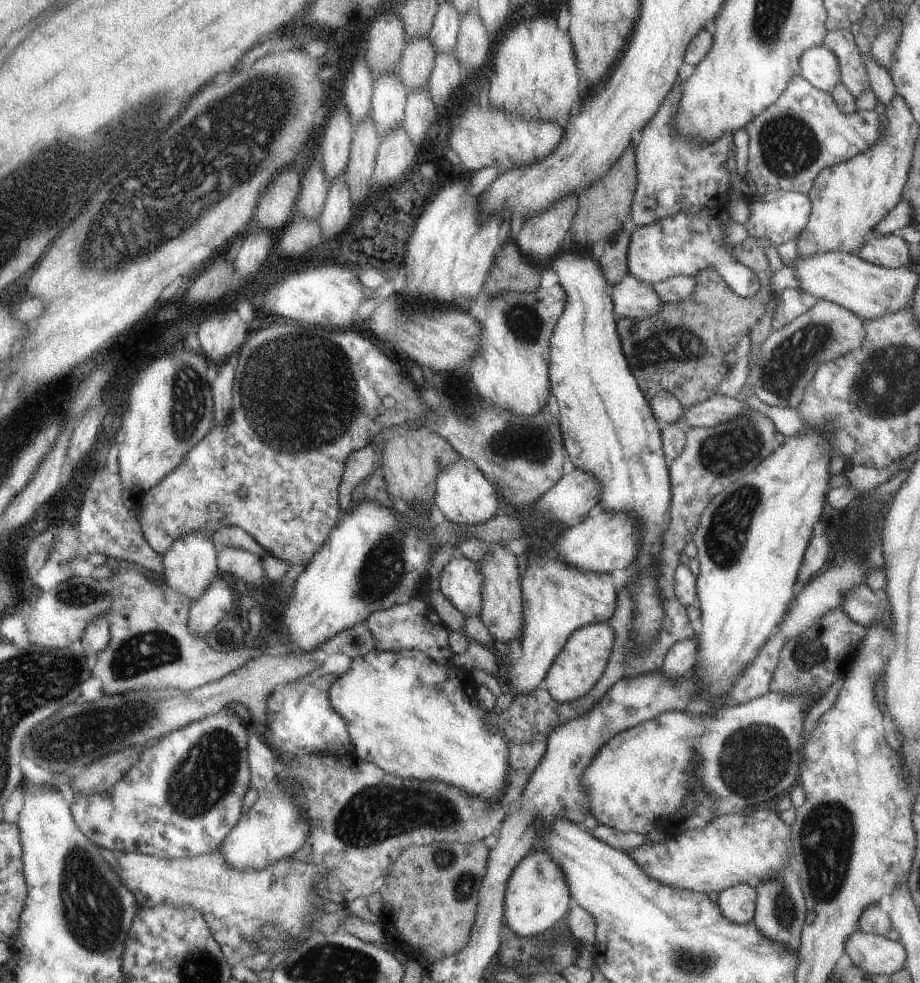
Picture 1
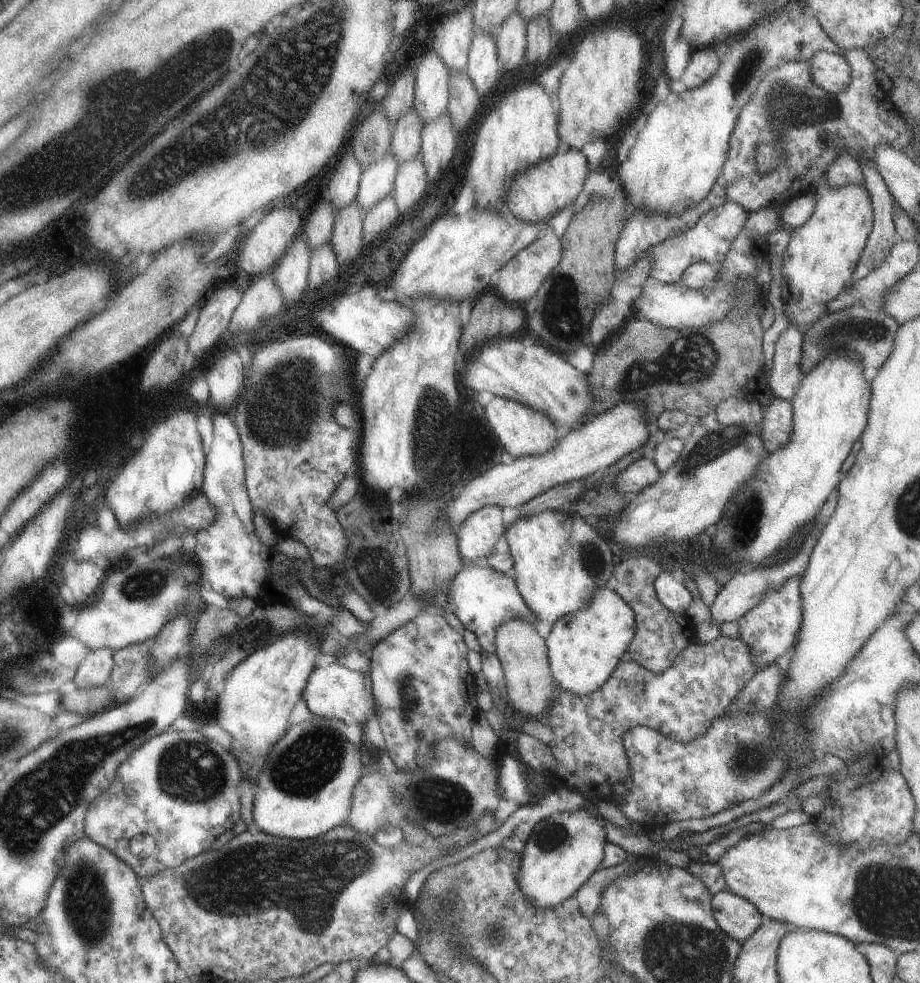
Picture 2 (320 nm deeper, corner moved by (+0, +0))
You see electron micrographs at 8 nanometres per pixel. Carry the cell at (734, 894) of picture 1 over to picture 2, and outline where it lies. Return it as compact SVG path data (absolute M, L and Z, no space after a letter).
M727 890L711 895L710 902L717 927L739 944L761 924L762 915L757 908Z

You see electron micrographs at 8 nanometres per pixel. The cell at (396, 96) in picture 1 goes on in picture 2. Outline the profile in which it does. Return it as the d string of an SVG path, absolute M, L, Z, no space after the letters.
M387 151L379 161L372 162L360 170L354 201L360 208L362 217L391 192L396 168L393 155Z

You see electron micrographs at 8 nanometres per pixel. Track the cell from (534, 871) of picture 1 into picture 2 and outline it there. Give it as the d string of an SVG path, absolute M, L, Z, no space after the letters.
M579 807L573 812L553 813L532 826L518 870L518 887L535 908L549 908L574 894L592 872L600 867L605 837L604 822Z

